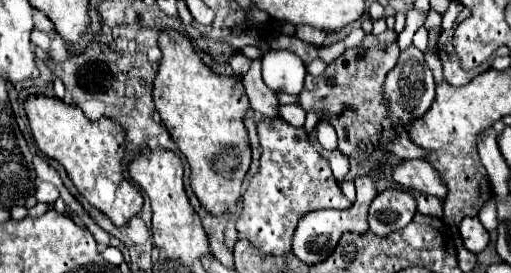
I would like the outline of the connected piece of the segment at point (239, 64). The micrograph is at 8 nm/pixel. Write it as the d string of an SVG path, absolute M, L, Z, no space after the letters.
M239 52L239 54L235 54L235 58L233 58L229 64L231 64L231 68L233 68L233 74L239 78L239 76L243 76L243 74L249 70L251 60L245 58L245 56Z

